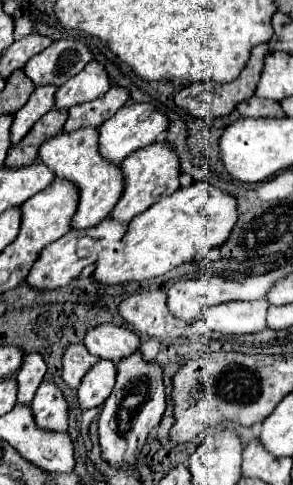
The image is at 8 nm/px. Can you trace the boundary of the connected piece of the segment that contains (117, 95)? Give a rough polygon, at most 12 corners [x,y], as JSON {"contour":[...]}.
{"contour":[[121,86],[69,110],[65,132],[83,126],[99,128],[125,102]]}

